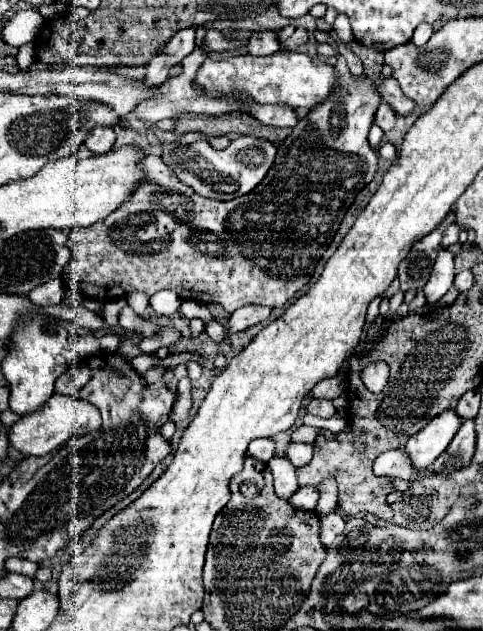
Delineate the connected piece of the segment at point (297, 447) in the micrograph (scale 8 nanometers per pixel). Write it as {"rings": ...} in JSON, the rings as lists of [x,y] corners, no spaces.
{"rings":[[[290,444],[286,456],[296,468],[306,466],[312,460],[312,444]]]}

